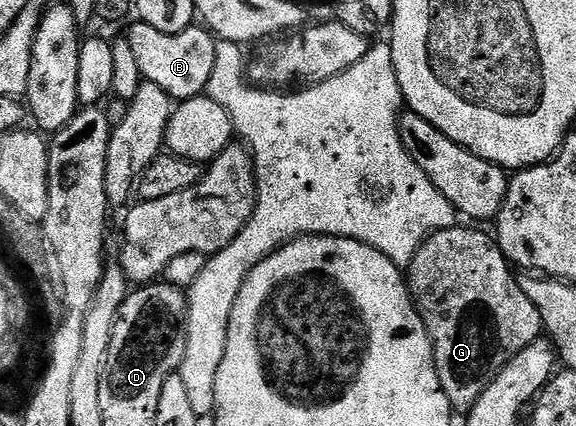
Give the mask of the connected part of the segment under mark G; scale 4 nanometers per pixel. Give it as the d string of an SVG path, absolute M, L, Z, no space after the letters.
M468 227L472 228L447 228L428 237L406 266L408 292L428 331L432 360L436 364L440 385L456 410L472 408L476 399L486 390L494 369L501 363L500 355L503 352L505 361L513 360L522 349L530 346L530 342L541 339L544 327L534 302L526 298L521 281L516 281L517 273L504 257L499 244L489 233L487 236L479 232L476 229L479 227Z

